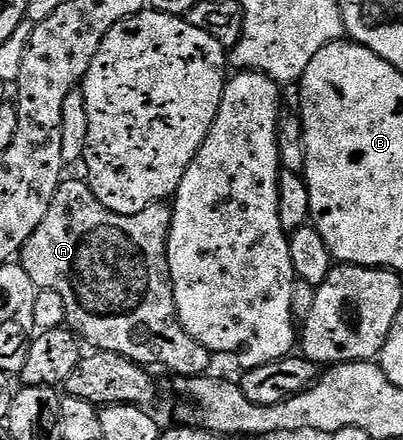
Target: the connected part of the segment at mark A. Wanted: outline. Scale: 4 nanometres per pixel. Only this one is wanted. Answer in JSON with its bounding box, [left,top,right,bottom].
[18,177,213,379]

